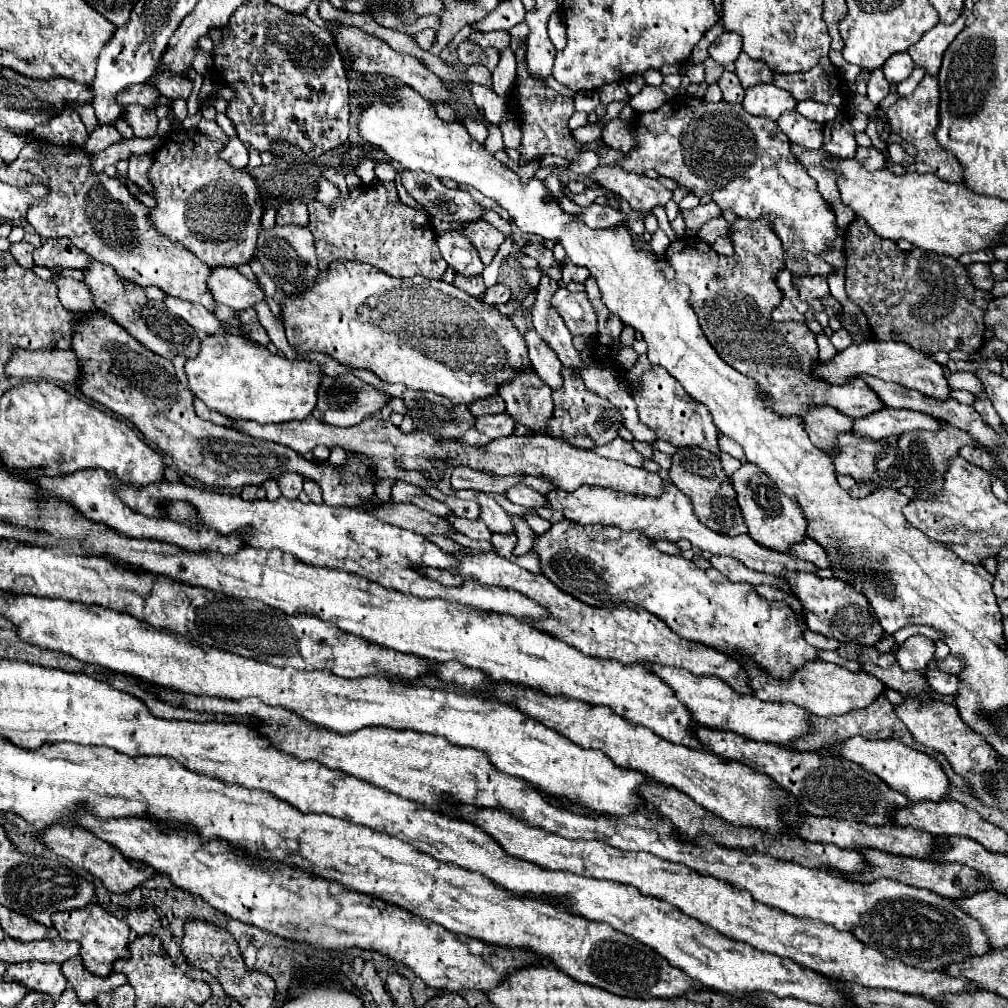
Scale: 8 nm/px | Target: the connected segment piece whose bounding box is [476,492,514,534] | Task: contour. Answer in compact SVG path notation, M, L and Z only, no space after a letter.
M478 494L476 498L478 506L480 506L480 518L484 520L484 524L492 530L492 532L500 532L500 534L510 534L514 532L510 516L498 506L498 502L488 496L488 494Z

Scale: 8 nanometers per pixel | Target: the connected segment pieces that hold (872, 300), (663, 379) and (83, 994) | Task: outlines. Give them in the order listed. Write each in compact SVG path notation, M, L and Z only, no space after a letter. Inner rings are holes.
M856 218L844 232L844 254L846 254L846 294L858 304L868 318L872 336L876 340L894 340L904 342L916 348L918 352L976 352L984 346L984 312L988 308L988 300L992 300L990 292L982 292L968 282L966 268L958 264L950 256L940 256L936 252L924 252L912 248L904 252L896 246L896 242L886 240L872 232L872 228Z
M652 366L648 372L642 374L642 388L634 390L634 402L638 404L638 414L640 422L646 424L650 430L658 434L660 440L670 442L676 448L704 448L712 456L720 458L720 450L716 446L718 440L718 430L712 422L712 416L704 404L694 402L682 388L664 372L664 368Z
M80 956L66 960L62 964L62 972L64 972L66 980L70 982L70 986L76 990L76 994L80 996L80 1002L90 1002L96 998L98 992L110 992L112 988L118 988L126 982L126 976L120 972L112 972L106 978L100 978L100 976L88 972L84 968Z

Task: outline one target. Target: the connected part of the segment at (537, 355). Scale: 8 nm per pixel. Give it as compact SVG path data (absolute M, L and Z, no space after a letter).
M528 328L528 332L524 334L524 340L528 344L528 358L532 362L534 372L552 388L560 388L562 380L560 380L560 368L562 362L558 360L556 352L552 352L552 348L538 336L538 332L534 328Z

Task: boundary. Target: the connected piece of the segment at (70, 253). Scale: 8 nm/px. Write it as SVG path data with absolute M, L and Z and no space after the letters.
M48 238L40 248L34 250L34 264L44 266L52 272L62 272L64 268L86 268L90 256L80 252L68 238Z

